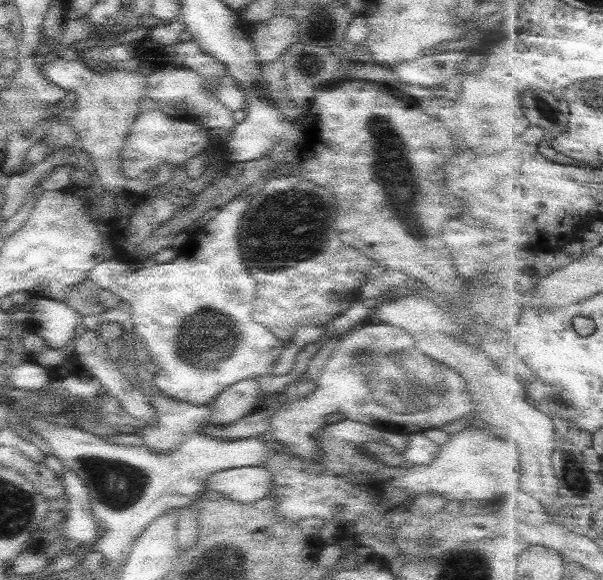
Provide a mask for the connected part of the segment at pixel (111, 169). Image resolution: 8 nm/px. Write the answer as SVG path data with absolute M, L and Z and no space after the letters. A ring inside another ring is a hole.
M57 58L53 62L41 66L47 78L66 91L73 91L78 96L75 110L71 113L68 123L78 134L76 145L87 152L96 174L101 180L104 195L107 197L127 194L125 186L128 179L121 168L121 153L127 133L134 125L139 100L146 96L148 76L139 72L112 70L101 74L91 69L91 63L82 60L65 60Z

